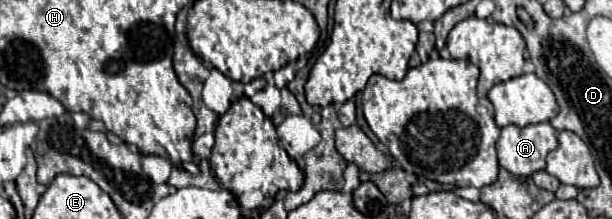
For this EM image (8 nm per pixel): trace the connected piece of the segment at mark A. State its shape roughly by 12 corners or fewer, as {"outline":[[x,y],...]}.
{"outline":[[550,123],[502,127],[500,167],[532,175],[556,149]]}

